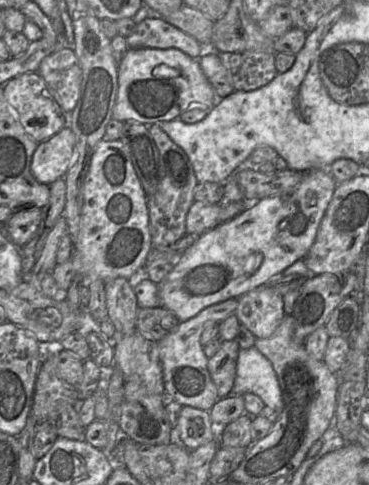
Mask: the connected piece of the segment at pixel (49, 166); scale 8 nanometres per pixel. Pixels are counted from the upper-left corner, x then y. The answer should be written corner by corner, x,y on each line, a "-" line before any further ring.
68,126
38,143
30,166
33,177
46,185
64,178
74,160
74,146
75,135

